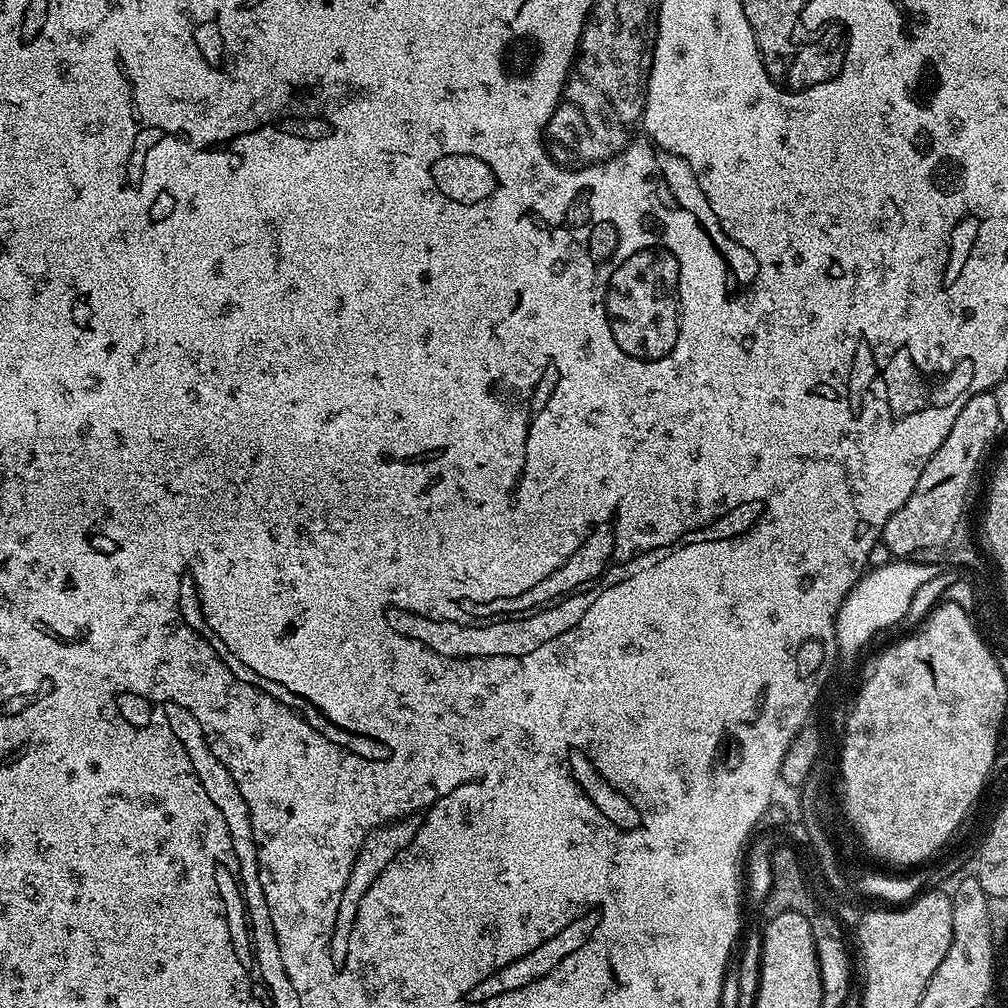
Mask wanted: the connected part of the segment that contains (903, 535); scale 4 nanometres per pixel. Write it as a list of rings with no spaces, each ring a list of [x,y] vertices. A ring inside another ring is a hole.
[[[995,391],[979,392],[971,396],[958,410],[950,434],[946,434],[942,446],[930,454],[930,462],[918,474],[918,483],[910,490],[910,498],[890,514],[884,527],[882,541],[892,551],[893,557],[912,558],[924,554],[927,548],[944,548],[948,544],[945,537],[952,532],[957,516],[966,509],[968,491],[972,479],[980,468],[980,459],[988,452],[988,447],[1002,431],[998,414],[998,398]]]

